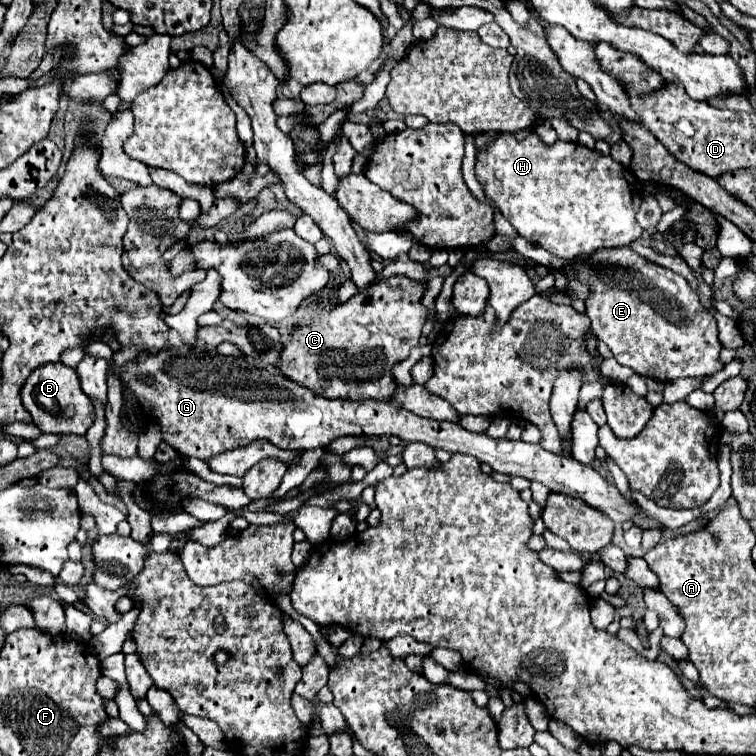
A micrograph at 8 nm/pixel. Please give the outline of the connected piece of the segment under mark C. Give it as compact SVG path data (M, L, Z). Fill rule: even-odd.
M409 277L375 281L349 301L329 311L299 319L275 367L287 379L325 399L389 401L397 389L391 369L419 345L427 307L421 303L425 283Z

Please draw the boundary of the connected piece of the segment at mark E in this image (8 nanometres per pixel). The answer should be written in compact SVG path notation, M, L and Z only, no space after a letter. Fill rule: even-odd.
M629 247L599 249L589 261L567 265L563 267L563 271L567 271L567 279L577 279L591 287L591 295L585 301L591 329L595 331L599 341L605 341L609 345L613 357L621 365L627 365L635 373L661 383L685 377L709 377L725 367L719 357L723 345L719 341L715 317L699 303L697 293L675 271L645 261Z

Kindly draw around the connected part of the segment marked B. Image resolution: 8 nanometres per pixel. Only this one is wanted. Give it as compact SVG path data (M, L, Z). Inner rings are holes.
M47 363L29 375L25 387L21 389L23 407L29 411L33 423L41 429L41 433L63 433L63 435L85 435L87 429L95 421L95 411L89 397L81 391L77 371L63 363ZM73 405L75 413L67 419L65 407Z

